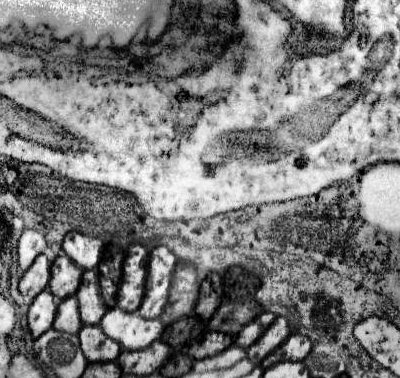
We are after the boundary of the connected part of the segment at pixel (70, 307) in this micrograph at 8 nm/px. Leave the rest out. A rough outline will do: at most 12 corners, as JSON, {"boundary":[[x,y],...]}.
{"boundary":[[75,296],[61,300],[53,328],[77,334],[83,326]]}

